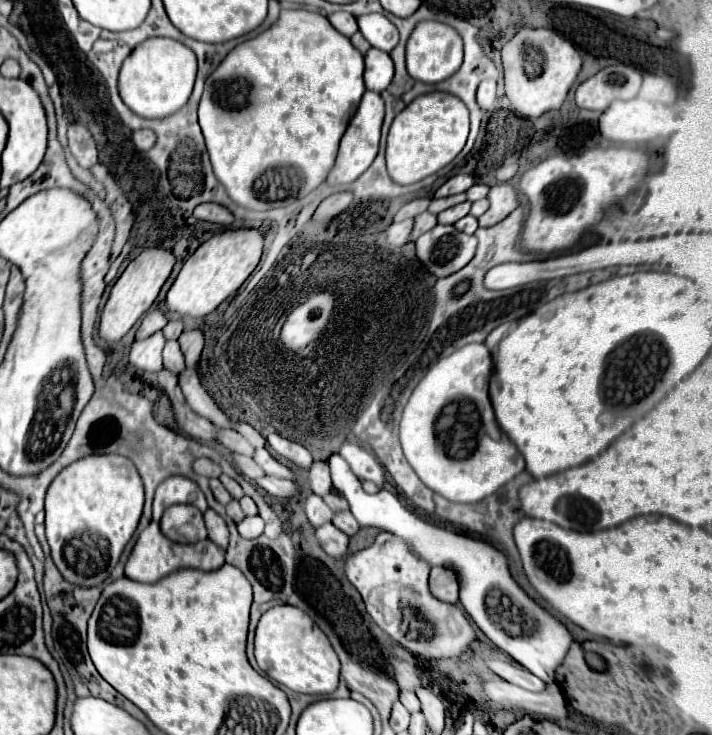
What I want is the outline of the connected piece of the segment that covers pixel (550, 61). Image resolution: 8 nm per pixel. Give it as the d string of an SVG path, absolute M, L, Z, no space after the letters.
M520 28L516 36L502 48L504 88L516 114L524 118L538 118L544 112L558 110L574 84L582 58L578 50L560 34L548 28Z

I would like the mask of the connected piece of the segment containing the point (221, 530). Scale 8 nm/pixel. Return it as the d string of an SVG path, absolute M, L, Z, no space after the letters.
M208 508L208 510L204 512L204 522L206 522L208 538L210 538L214 544L226 548L226 546L228 546L228 526L226 526L226 522L224 522L212 508Z

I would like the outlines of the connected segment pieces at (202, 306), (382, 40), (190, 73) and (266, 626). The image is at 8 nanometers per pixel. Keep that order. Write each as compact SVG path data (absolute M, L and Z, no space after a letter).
M238 228L214 234L210 240L200 244L200 248L184 262L178 278L168 290L166 306L180 316L204 318L218 308L230 294L242 286L242 282L252 274L262 256L264 238L254 228Z
M372 12L366 16L362 14L356 20L358 20L360 32L374 48L390 52L398 44L398 30L386 16Z
M150 38L140 42L124 60L118 78L122 102L142 118L166 118L178 112L190 98L196 78L196 54L172 38Z
M282 604L262 614L256 628L258 666L268 674L270 680L288 686L302 694L330 694L338 688L340 660L332 650L326 634L308 618L308 614L296 606Z

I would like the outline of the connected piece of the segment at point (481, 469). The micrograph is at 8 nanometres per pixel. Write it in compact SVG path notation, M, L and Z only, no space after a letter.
M468 344L440 358L414 388L402 420L400 442L418 478L452 502L480 502L524 470L524 458L498 428L488 398L492 356L484 344Z

